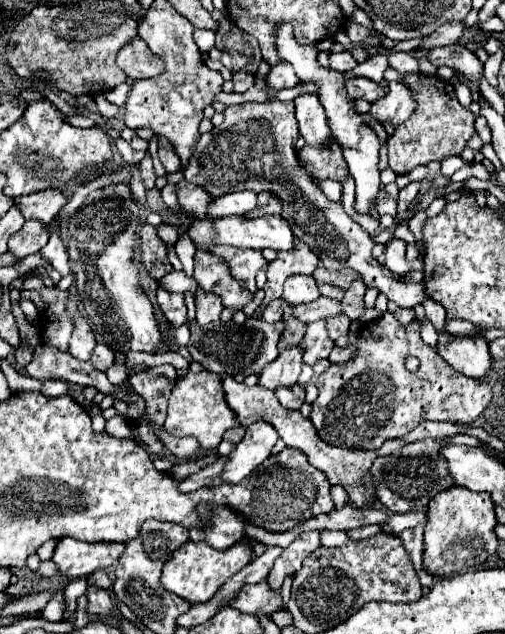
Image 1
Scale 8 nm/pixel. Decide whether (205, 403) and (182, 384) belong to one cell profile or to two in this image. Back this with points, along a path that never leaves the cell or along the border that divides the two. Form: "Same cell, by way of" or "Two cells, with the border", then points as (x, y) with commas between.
Same cell, by way of (194, 394)

